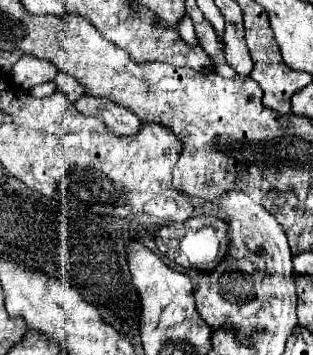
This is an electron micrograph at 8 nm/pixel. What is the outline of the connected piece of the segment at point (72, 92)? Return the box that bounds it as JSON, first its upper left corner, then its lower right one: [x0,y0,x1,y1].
[55,71,85,103]

